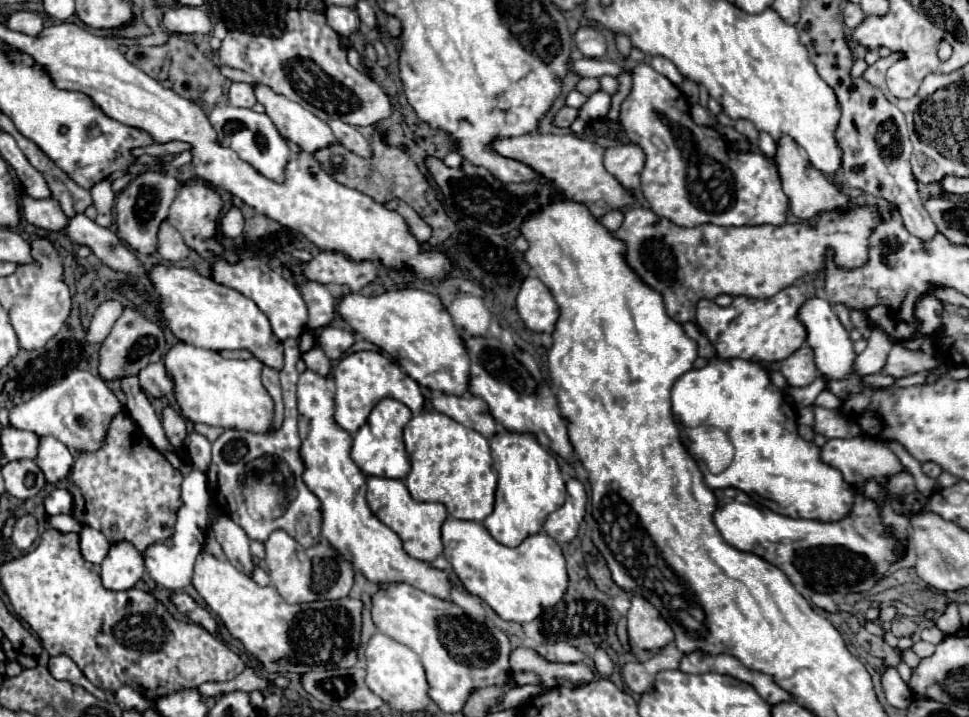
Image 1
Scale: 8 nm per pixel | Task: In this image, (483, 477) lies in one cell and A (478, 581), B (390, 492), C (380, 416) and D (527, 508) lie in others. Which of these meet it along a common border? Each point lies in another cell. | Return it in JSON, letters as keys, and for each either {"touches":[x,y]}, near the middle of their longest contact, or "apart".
{"A":{"touches":[464,519]},"B":{"touches":[425,501]},"C":{"touches":[406,449]},"D":{"touches":[497,480]}}

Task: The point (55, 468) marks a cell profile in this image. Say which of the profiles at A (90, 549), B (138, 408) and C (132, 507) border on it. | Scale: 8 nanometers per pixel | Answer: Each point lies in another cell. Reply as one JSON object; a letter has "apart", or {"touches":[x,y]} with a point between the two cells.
{"A":"apart","B":"apart","C":{"touches":[71,468]}}

